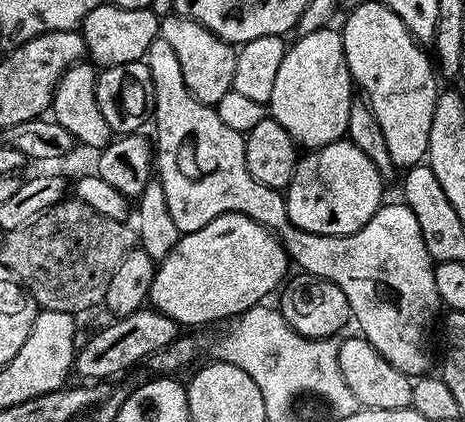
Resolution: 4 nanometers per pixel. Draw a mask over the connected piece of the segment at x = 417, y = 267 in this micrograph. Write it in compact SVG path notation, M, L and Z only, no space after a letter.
M161 37L148 45L148 53L144 62L148 65L148 73L152 73L154 86L154 110L152 127L158 130L156 139L156 179L162 183L168 212L176 223L176 229L185 233L204 229L208 221L220 217L224 213L244 213L252 217L264 229L273 231L282 248L286 250L286 258L291 264L299 263L301 270L307 275L319 275L322 279L332 281L344 289L348 297L348 305L353 322L358 322L361 338L366 339L400 373L411 377L425 376L430 367L430 326L440 312L436 281L434 280L435 260L431 259L424 245L424 237L420 233L420 224L416 222L416 213L408 209L405 202L387 202L379 207L377 213L370 218L356 233L347 235L321 235L308 233L300 229L288 217L286 196L279 188L260 185L252 173L248 173L246 164L246 140L243 132L229 127L215 108L202 103L191 95L184 85L184 73L180 73L180 61L172 45Z

